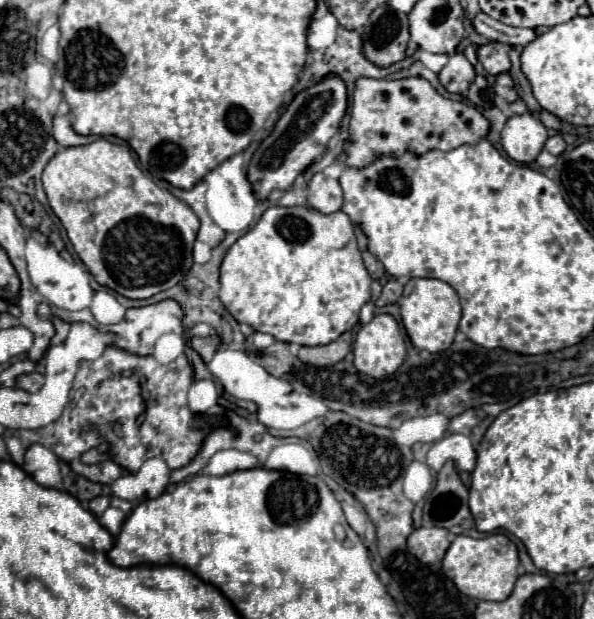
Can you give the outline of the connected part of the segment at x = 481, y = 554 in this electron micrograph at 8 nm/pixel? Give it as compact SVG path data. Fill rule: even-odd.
M493 533L481 539L457 535L443 557L443 573L467 597L479 601L505 601L519 577L517 547L503 533Z

